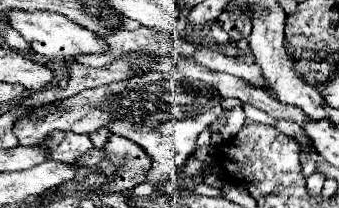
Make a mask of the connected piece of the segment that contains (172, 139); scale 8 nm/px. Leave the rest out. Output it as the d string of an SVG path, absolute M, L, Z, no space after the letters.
M221 102L215 104L211 110L207 110L205 114L199 114L195 118L187 118L187 120L175 120L175 122L163 122L159 124L157 128L149 128L149 126L133 126L129 122L111 122L109 124L109 130L113 134L119 134L119 136L125 136L129 140L133 140L135 144L139 144L141 148L145 148L145 152L153 158L153 168L149 170L149 176L147 180L153 182L155 186L163 184L167 180L167 176L185 164L185 160L191 156L191 152L195 150L195 142L197 142L197 136L209 128L209 124L219 118L223 112L223 106Z

